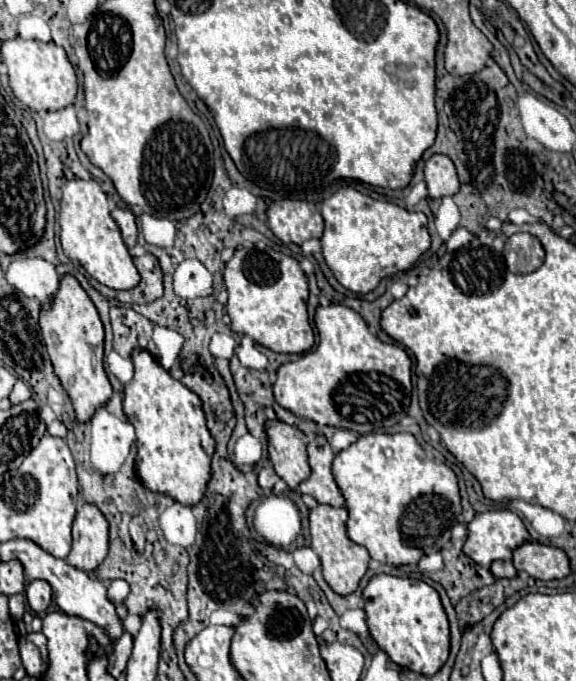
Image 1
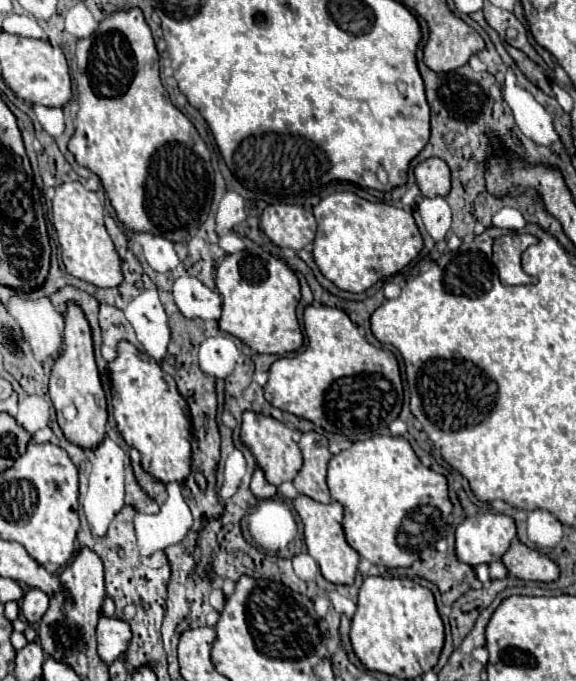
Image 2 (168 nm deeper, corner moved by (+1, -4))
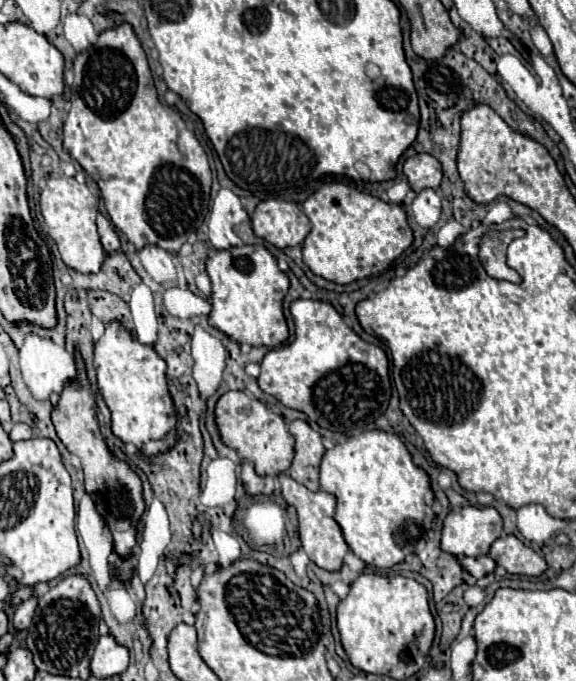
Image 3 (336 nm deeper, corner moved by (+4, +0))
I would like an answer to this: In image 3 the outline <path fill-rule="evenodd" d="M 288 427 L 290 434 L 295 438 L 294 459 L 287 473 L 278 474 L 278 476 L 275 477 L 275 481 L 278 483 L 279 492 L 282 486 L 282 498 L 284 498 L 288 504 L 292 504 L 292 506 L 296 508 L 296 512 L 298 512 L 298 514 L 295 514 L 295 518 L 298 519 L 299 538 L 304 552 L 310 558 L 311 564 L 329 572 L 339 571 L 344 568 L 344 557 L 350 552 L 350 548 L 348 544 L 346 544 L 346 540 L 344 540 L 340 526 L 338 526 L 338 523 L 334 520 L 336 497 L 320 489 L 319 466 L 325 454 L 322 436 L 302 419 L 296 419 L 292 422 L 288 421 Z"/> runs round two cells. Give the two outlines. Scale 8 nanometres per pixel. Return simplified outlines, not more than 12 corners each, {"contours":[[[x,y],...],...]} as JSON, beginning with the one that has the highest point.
{"contours":[[[302,419],[288,421],[295,453],[287,474],[321,490],[322,436]],[[287,473],[275,481],[296,508],[311,564],[344,568],[350,552],[334,520],[336,497]]]}

